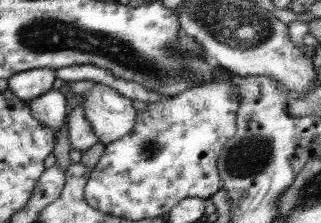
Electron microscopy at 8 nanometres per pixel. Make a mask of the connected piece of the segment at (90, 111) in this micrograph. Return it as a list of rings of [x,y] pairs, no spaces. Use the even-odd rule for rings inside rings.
[[[96,82],[90,91],[80,94],[80,105],[82,107],[87,121],[92,125],[92,130],[96,133],[97,139],[105,145],[120,137],[126,136],[133,131],[137,110],[132,105],[133,100],[124,97],[116,89],[102,83]]]

